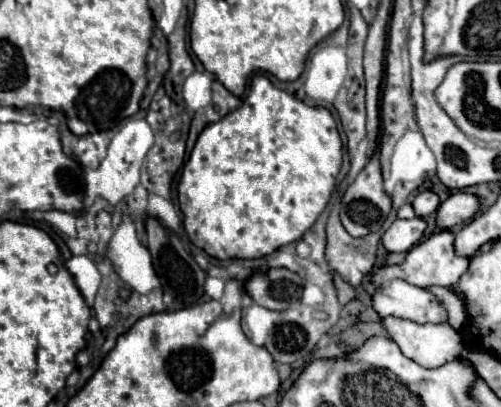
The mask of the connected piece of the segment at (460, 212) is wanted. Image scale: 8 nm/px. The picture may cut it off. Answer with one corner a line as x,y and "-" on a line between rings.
455,193
449,199
445,199
439,207
441,211
437,209
435,225
439,229
451,231
473,219
473,215
479,211
479,199
469,193

